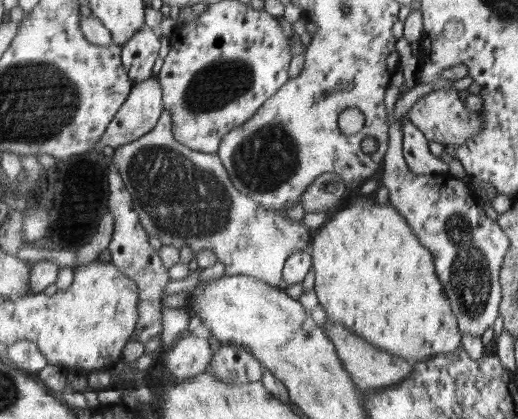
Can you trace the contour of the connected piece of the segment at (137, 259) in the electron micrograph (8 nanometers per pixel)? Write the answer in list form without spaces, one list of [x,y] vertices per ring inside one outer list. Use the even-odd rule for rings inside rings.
[[[111,164],[108,180],[110,183],[110,201],[108,201],[109,212],[114,214],[113,237],[109,243],[110,258],[115,268],[128,275],[137,283],[140,288],[140,301],[138,302],[138,323],[136,339],[142,344],[146,344],[149,340],[156,337],[162,332],[162,302],[161,291],[171,280],[168,275],[168,268],[162,265],[158,250],[154,250],[148,242],[148,234],[140,225],[140,219],[130,192],[126,190],[124,182],[120,178],[120,172],[116,168],[116,164]]]

